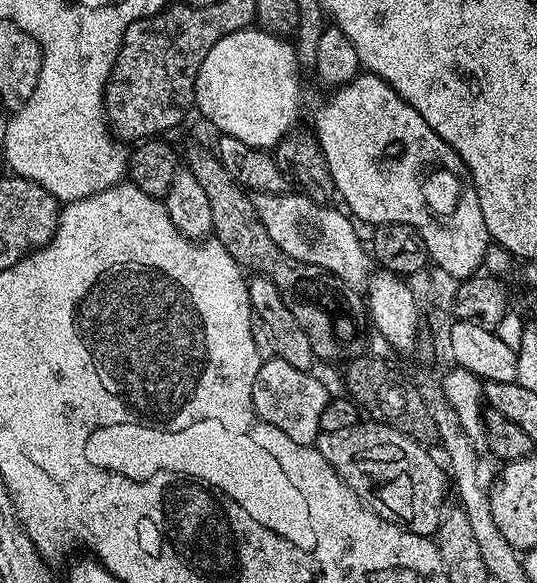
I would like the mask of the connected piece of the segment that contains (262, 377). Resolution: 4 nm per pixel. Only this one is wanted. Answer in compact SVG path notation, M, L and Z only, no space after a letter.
M270 356L263 361L260 372L256 372L256 384L252 384L252 404L259 418L280 428L280 432L284 432L284 436L290 437L291 440L296 440L296 444L305 446L314 446L317 443L320 433L320 412L324 412L327 402L332 397L331 391L326 391L325 384L316 375L317 373L308 370L292 368L292 364L288 364L280 357Z

